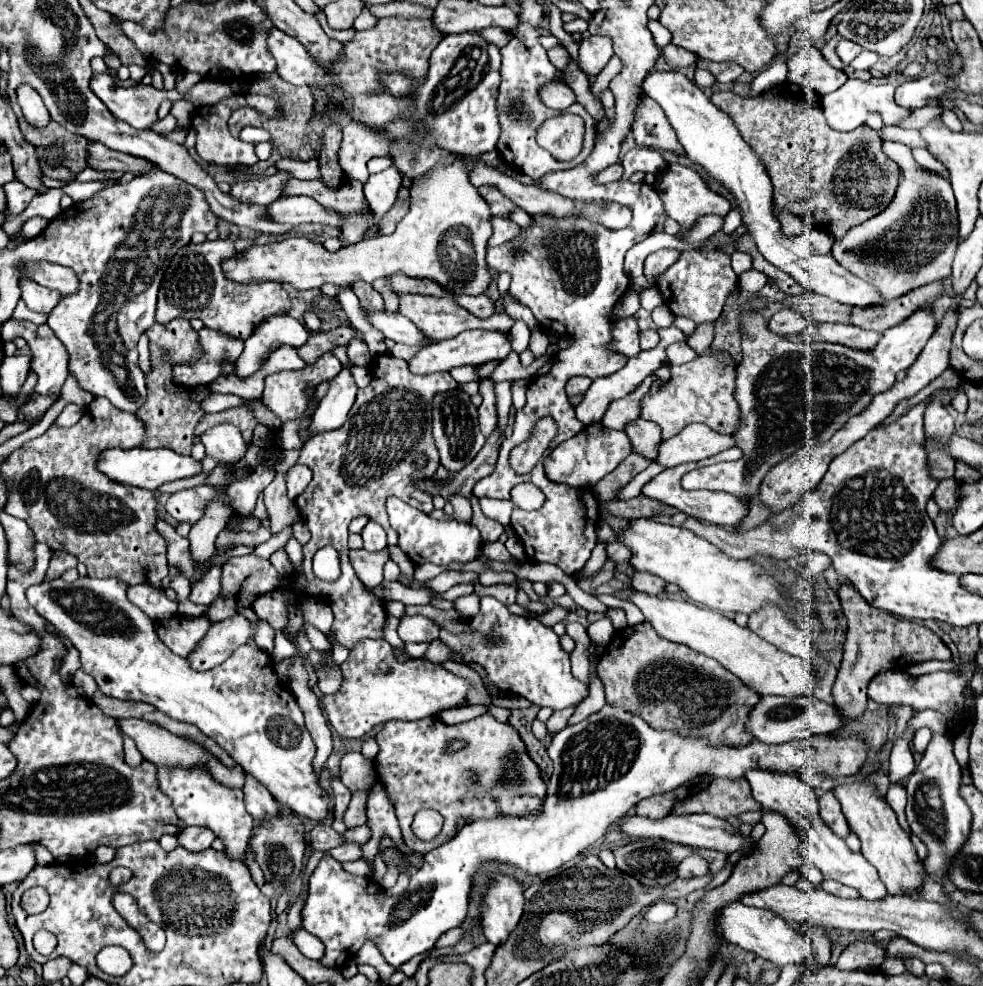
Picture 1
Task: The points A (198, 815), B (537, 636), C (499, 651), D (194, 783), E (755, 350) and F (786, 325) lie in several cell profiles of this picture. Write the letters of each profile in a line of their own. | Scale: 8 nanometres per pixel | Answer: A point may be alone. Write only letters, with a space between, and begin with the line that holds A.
A D
B C
E
F

